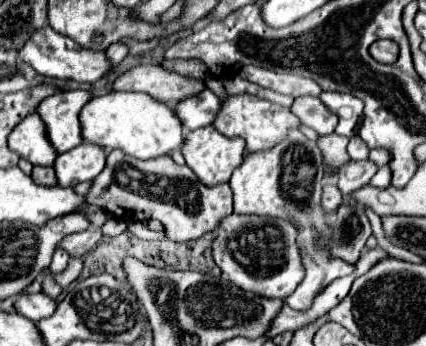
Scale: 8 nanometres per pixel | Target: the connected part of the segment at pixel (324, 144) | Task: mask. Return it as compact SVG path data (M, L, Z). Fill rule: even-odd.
M326 134L318 138L318 146L322 148L324 154L324 164L338 170L342 164L346 164L350 158L346 154L346 144L348 138L338 136L338 134Z

